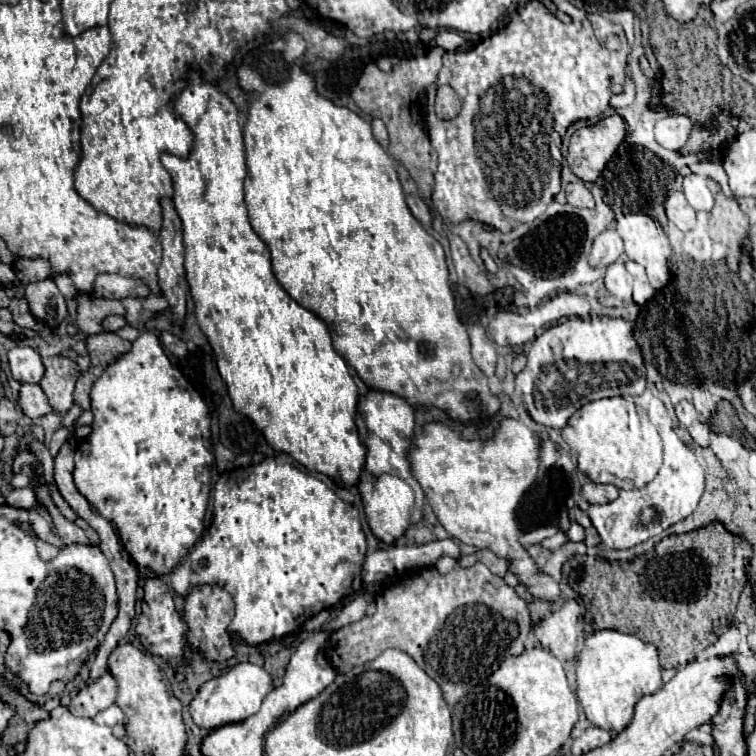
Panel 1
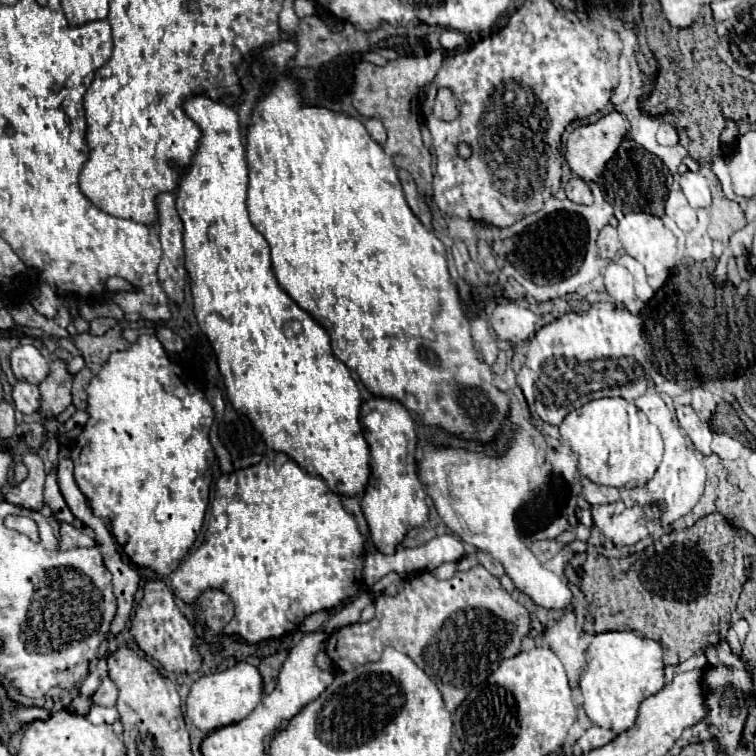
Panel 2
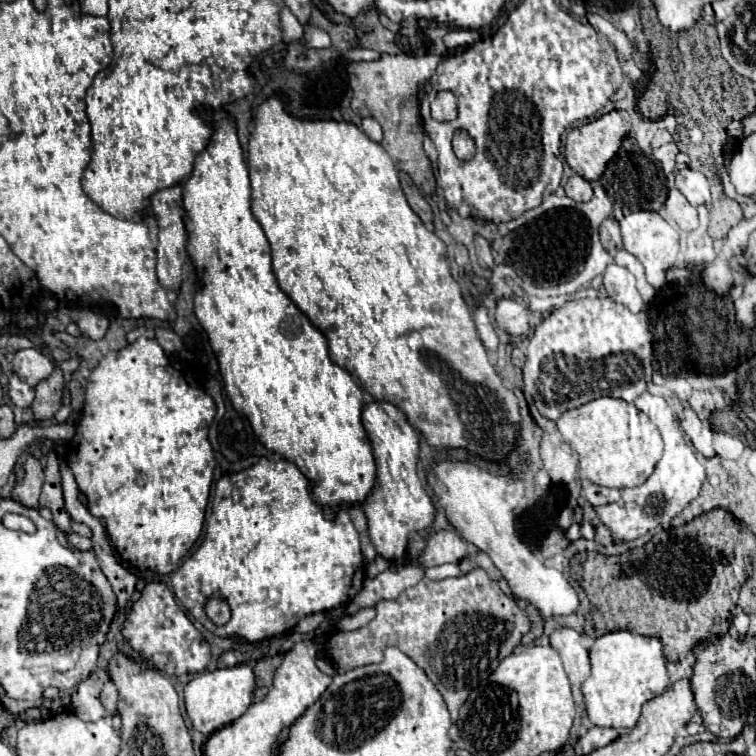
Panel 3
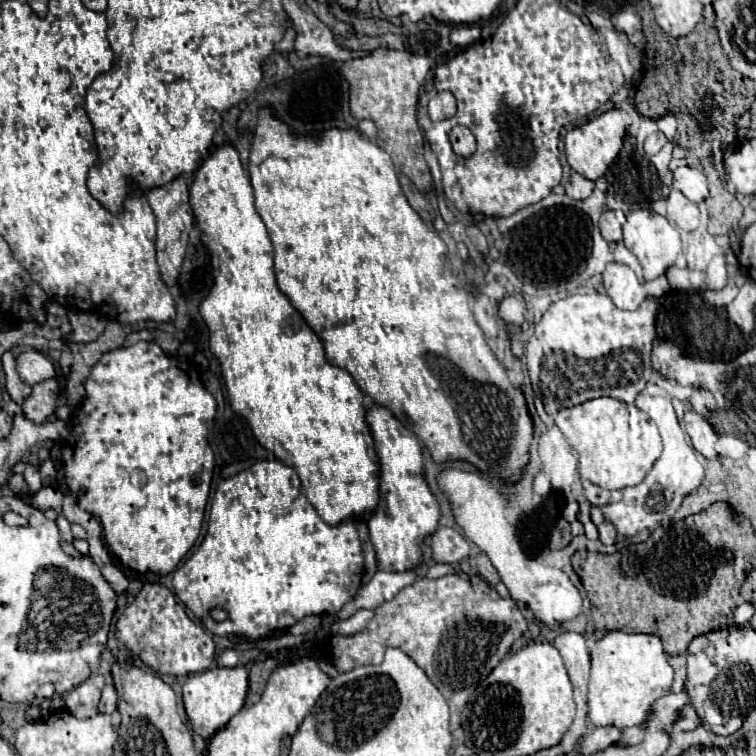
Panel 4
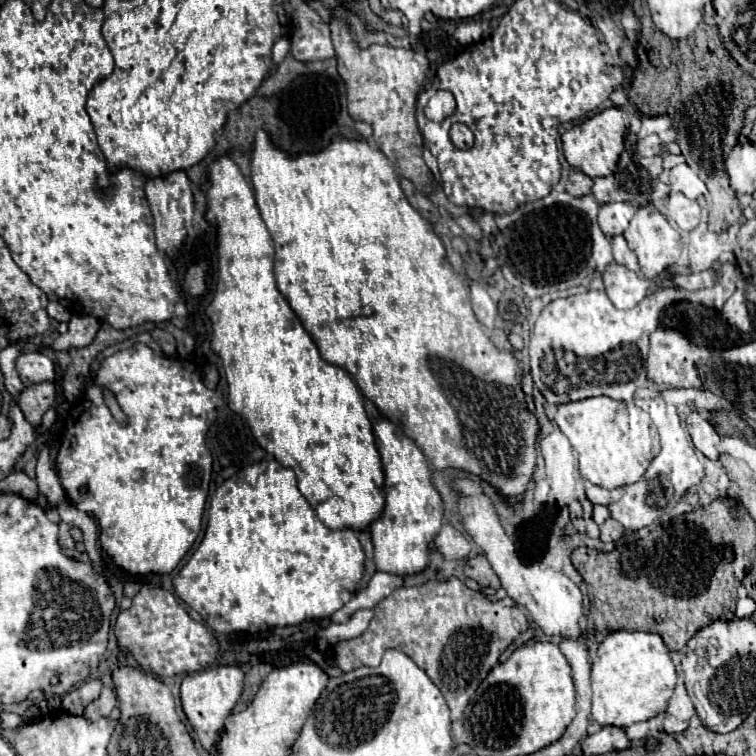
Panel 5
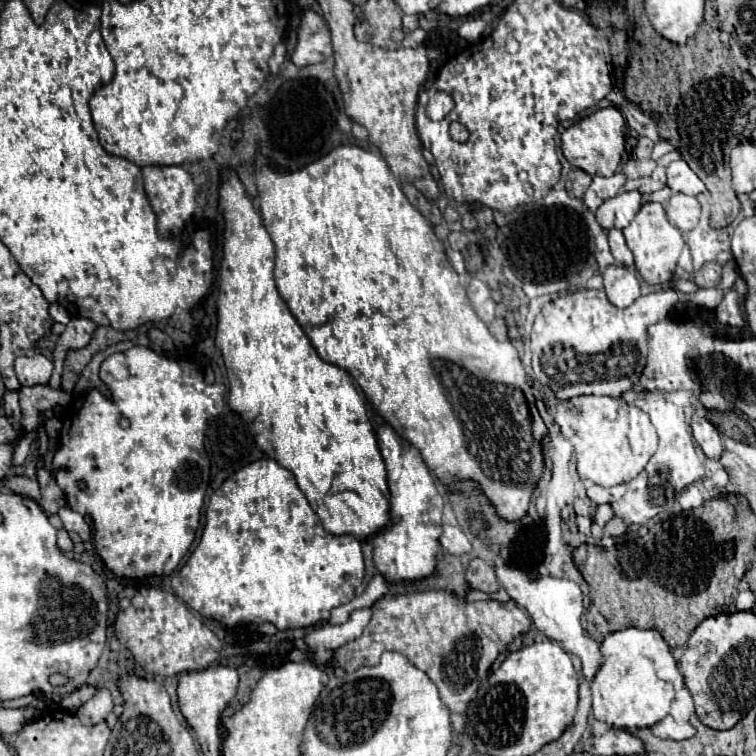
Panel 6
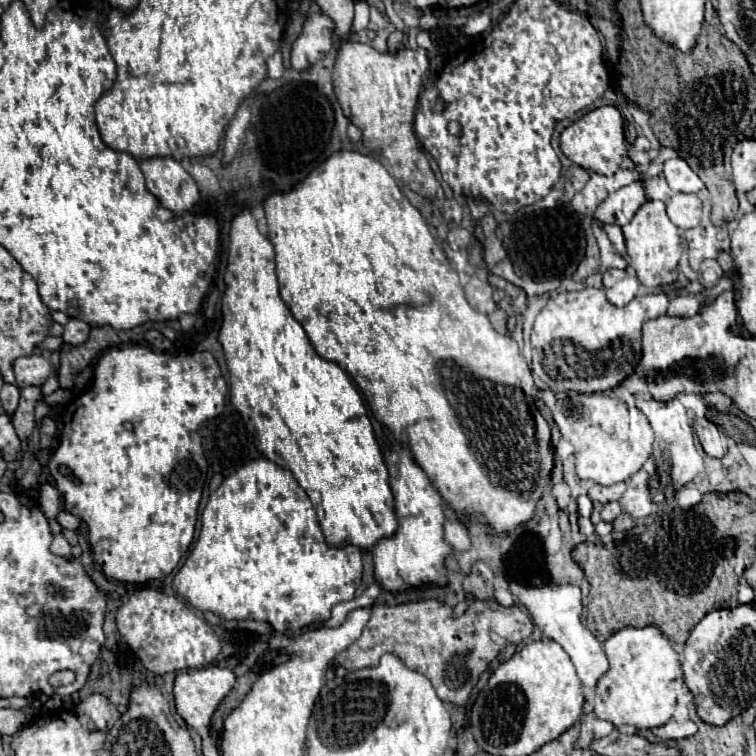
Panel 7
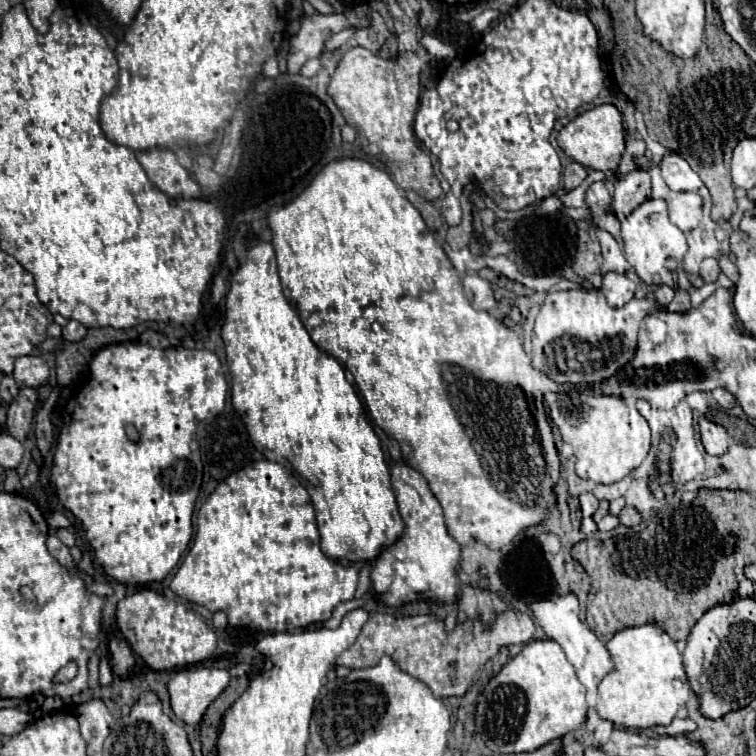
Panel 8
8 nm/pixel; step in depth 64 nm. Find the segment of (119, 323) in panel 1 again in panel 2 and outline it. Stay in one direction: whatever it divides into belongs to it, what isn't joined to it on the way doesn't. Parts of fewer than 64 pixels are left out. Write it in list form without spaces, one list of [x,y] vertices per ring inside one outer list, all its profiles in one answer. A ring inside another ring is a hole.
[[[94,318],[94,320],[90,322],[90,334],[102,336],[102,334],[106,334],[114,324],[116,324],[114,318]]]

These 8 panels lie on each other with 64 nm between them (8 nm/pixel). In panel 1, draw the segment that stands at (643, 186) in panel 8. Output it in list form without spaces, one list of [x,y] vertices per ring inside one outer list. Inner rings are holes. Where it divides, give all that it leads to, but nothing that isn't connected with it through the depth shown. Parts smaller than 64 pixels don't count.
[[[604,230],[592,244],[592,254],[590,254],[590,264],[592,266],[610,266],[616,262],[624,252],[622,238],[618,236],[616,230]]]

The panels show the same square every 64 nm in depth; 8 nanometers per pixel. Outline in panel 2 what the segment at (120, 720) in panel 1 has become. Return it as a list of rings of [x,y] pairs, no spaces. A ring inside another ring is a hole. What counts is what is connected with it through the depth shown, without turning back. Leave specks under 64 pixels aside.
[[[92,706],[90,712],[86,714],[86,718],[92,722],[92,724],[102,724],[102,722],[114,722],[118,716],[116,712],[110,712],[108,708],[102,708],[102,706]]]

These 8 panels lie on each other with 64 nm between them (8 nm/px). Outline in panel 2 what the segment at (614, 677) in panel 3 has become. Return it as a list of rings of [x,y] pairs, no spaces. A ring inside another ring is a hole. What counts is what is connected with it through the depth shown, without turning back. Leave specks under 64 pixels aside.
[[[634,632],[596,634],[586,650],[586,660],[588,670],[580,676],[584,710],[592,724],[610,728],[616,734],[632,728],[640,702],[664,688],[664,662],[660,642],[640,638]]]

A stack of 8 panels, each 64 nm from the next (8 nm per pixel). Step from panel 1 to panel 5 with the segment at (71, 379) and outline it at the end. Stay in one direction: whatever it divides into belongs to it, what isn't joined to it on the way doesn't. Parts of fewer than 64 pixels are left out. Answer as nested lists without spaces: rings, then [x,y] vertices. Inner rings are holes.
[[[42,382],[42,384],[28,386],[18,396],[18,406],[24,412],[24,418],[32,426],[38,426],[42,422],[44,412],[54,404],[54,400],[56,400],[56,386],[54,386],[54,382]]]

